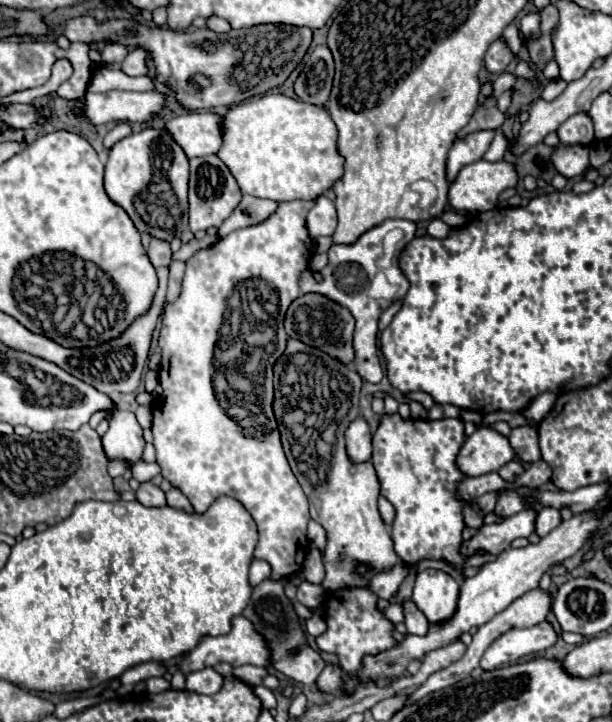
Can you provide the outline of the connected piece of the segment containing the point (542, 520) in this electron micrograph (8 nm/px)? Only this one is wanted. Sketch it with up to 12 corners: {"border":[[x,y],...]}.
{"border":[[544,507],[536,515],[536,533],[548,535],[560,525],[560,511]]}

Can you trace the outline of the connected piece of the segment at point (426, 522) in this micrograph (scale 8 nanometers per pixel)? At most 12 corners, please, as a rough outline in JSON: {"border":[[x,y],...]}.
{"border":[[382,417],[372,463],[406,565],[462,569],[460,419]]}

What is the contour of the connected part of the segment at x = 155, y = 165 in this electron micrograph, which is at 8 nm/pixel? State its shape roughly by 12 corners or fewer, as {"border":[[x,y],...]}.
{"border":[[166,129],[108,149],[104,189],[140,233],[188,229],[188,157]]}

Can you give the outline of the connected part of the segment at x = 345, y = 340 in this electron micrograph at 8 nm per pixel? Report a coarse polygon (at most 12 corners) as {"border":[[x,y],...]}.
{"border":[[304,293],[288,307],[288,337],[352,365],[354,317]]}

